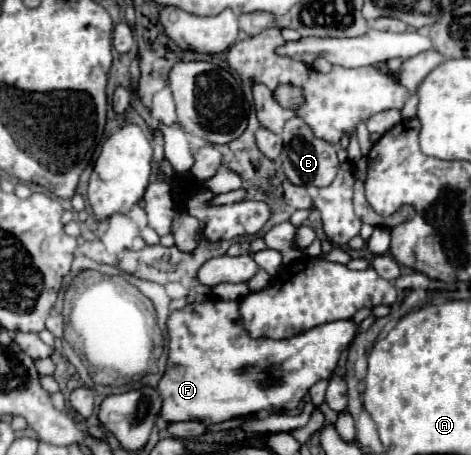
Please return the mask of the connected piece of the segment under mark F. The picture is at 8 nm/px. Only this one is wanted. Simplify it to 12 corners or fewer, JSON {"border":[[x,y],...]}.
{"border":[[238,302],[172,312],[162,420],[294,410],[358,334],[252,340]]}

